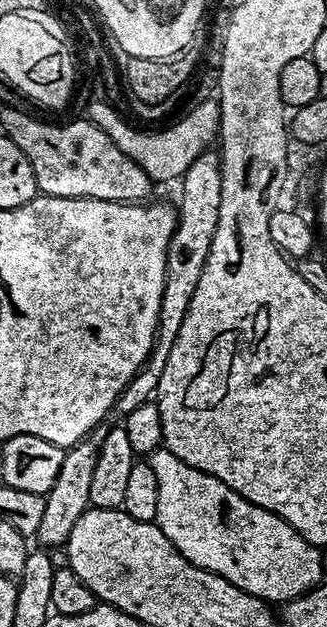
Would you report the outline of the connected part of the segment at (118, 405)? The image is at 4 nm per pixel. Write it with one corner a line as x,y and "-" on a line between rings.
214,150
203,151
189,165
183,174
181,186
183,192
177,202
177,218
175,232
167,246
165,263
165,293
162,294
161,313
157,323
157,333
153,341
153,349
149,357
141,365
141,369
125,385
125,389
115,402
114,410
126,417
137,409
137,405
145,405
156,398
161,381
161,373
165,373
165,361
169,361
169,353
173,353
173,341
177,341
177,333
181,333
181,325
185,321
185,313
189,313
189,301
193,301
193,293
197,293
197,281
201,281
201,269
205,269
205,261
209,257
209,249
213,245
213,233
217,233
217,217
221,209
221,169
220,156

